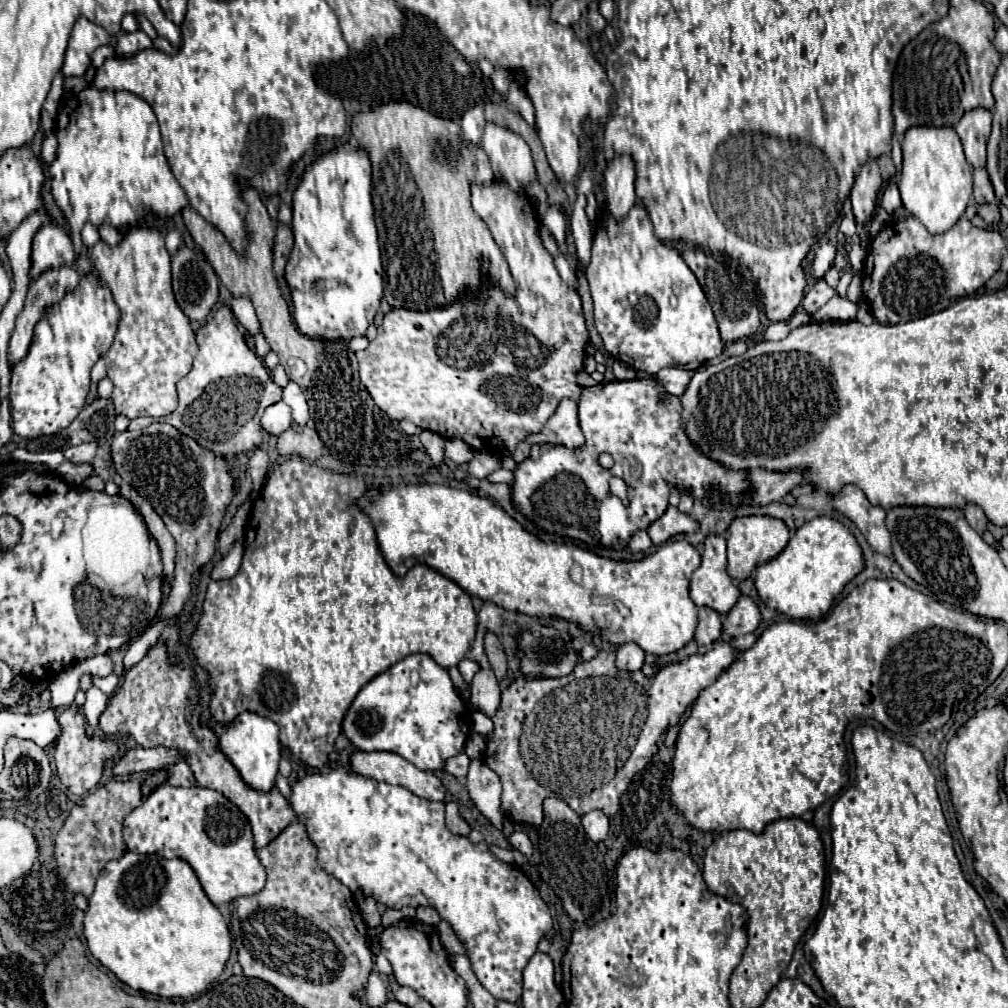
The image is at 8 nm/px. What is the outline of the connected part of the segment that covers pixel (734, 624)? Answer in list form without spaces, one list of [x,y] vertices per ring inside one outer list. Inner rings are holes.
[[[740,596],[732,610],[722,618],[722,628],[728,636],[750,634],[760,624],[760,610],[750,596]]]

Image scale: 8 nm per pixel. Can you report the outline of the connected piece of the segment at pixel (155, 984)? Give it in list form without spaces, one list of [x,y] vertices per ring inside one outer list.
[[[126,852],[122,858],[108,862],[98,876],[94,894],[88,900],[84,936],[92,956],[124,984],[162,998],[190,1000],[198,996],[222,974],[232,950],[228,924],[202,890],[192,866],[180,858],[168,860],[156,854],[142,856],[136,852]]]

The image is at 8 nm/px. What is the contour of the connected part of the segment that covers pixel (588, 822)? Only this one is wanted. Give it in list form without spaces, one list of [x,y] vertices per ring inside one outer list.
[[[592,810],[582,816],[582,826],[586,832],[586,838],[592,842],[602,842],[608,836],[608,818],[600,810]]]

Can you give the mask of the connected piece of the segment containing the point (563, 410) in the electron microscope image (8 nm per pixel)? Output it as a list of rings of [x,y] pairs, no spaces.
[[[568,398],[562,400],[556,414],[546,422],[544,430],[540,430],[538,434],[532,434],[524,442],[520,442],[518,448],[514,450],[512,458],[520,464],[528,458],[530,448],[534,444],[548,444],[548,442],[556,442],[556,444],[562,444],[562,446],[572,448],[572,450],[584,446],[584,434],[582,434],[580,424],[578,424],[576,402],[572,402]]]

